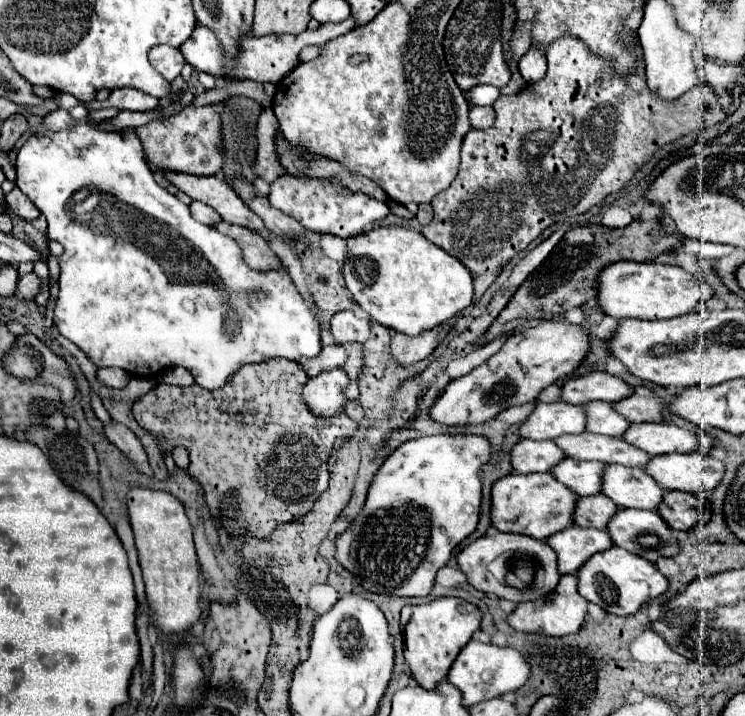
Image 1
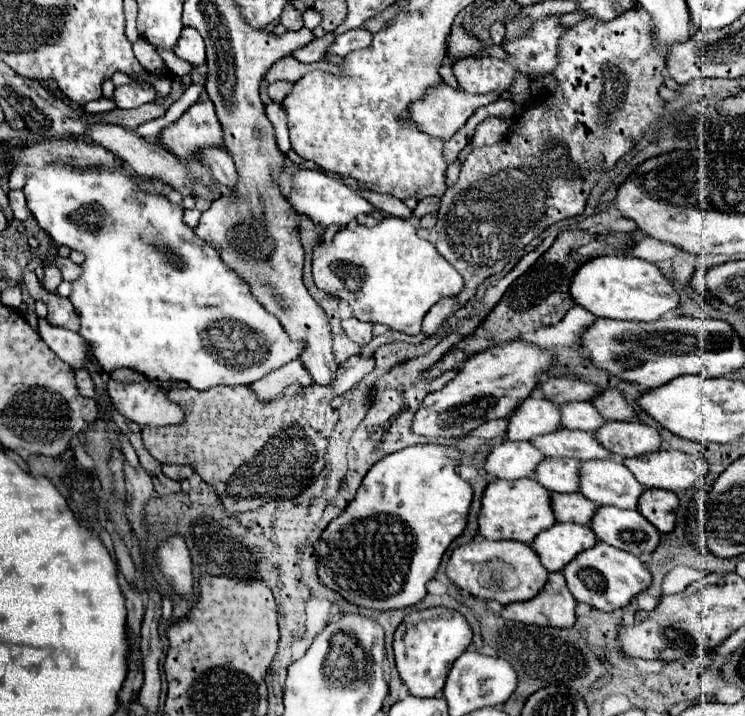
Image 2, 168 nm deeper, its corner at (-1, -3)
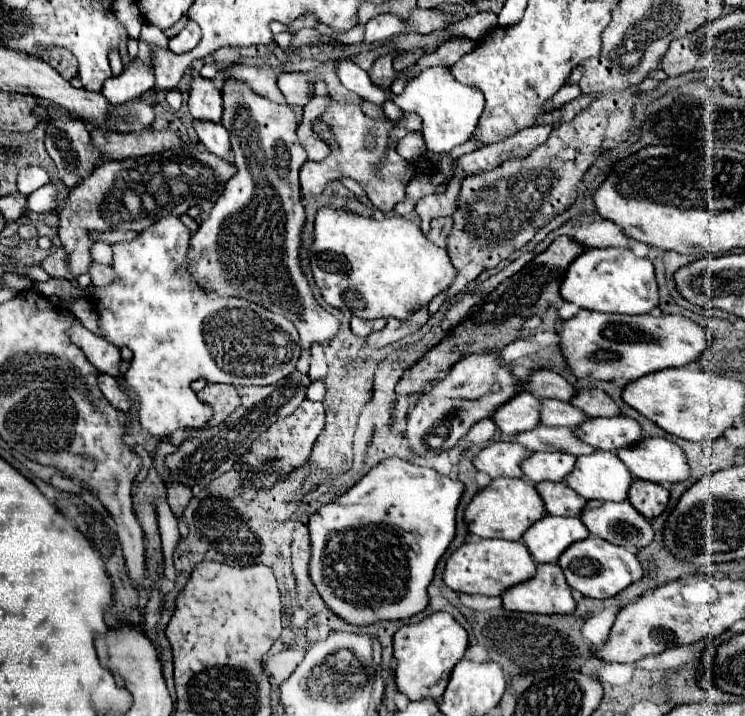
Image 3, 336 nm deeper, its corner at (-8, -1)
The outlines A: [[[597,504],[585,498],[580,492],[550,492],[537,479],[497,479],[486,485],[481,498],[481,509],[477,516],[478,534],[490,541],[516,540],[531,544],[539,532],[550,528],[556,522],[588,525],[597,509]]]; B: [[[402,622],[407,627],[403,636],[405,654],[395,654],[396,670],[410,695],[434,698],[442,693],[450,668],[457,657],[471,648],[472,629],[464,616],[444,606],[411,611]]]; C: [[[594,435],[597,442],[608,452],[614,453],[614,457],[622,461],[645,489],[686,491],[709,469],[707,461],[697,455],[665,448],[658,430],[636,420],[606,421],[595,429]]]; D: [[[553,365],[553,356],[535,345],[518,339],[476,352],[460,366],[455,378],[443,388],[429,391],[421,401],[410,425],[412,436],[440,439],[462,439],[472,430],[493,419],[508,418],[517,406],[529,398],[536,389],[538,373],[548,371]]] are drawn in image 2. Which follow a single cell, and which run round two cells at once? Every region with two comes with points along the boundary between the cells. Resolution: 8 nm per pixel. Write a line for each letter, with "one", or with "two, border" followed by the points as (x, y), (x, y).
A: two, border (550, 492), (549, 503), (556, 520)
B: one
C: two, border (664, 447), (655, 451), (648, 451), (642, 455), (627, 456), (621, 460)
D: one

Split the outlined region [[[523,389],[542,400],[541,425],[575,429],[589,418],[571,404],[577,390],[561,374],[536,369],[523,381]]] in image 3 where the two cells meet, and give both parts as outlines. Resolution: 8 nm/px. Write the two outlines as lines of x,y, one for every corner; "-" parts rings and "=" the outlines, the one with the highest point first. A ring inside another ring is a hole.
536,369
523,381
523,389
538,399
571,401
577,390
561,374
546,369
=
542,400
541,425
575,429
588,418
583,410
576,408
571,401

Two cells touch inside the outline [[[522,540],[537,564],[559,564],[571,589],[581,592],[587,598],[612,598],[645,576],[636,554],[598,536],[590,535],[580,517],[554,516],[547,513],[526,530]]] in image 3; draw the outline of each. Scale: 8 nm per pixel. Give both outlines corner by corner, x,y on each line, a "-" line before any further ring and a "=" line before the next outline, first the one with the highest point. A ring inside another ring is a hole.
546,514
526,530
522,540
537,564
558,563
569,546
590,536
580,517
=
590,535
585,540
569,546
560,556
557,564
562,568
566,582
571,589
581,592
584,597
598,600
621,594
645,576
636,554
595,535

